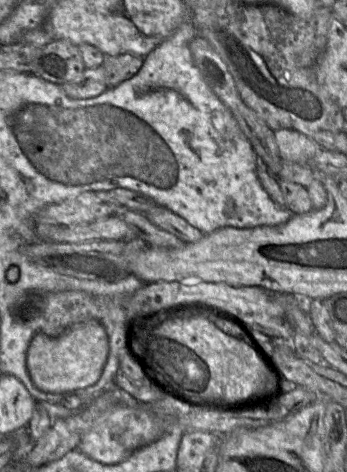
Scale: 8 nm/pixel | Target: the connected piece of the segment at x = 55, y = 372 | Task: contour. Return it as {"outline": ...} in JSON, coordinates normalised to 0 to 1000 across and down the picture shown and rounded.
{"outline":[[[285,678],[213,686],[164,714],[104,706],[78,746],[78,782],[95,811],[147,835],[196,837],[268,818],[294,797],[314,756],[314,718]]]}

